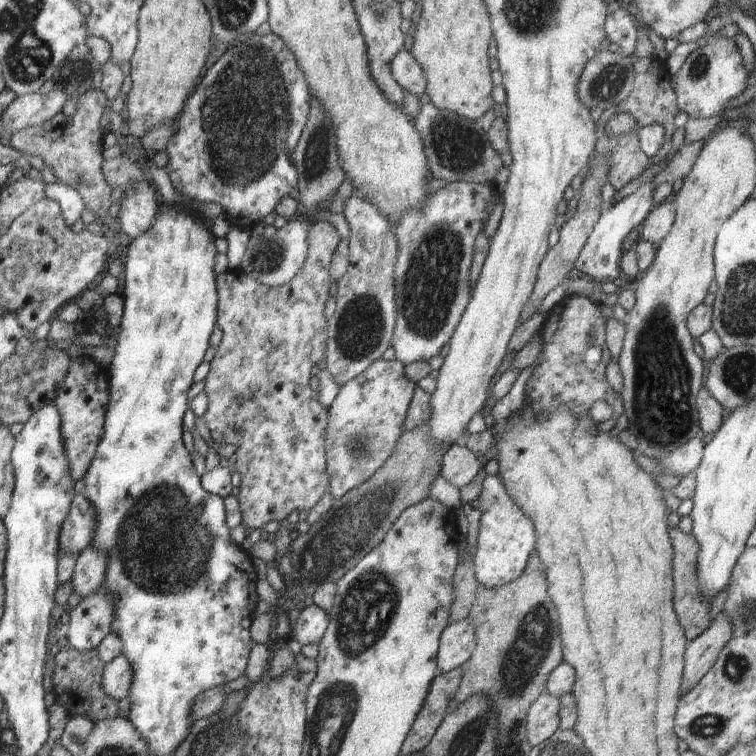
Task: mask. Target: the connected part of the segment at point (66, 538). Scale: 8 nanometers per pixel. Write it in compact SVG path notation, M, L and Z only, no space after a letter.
M75 494L68 516L60 528L58 536L60 553L74 554L77 557L82 550L91 546L94 530L96 530L96 512L90 500L83 494Z

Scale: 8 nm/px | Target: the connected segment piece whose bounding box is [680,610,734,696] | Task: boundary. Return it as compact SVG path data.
M722 610L698 638L689 640L684 653L684 678L680 696L687 694L690 688L698 684L698 680L702 680L733 636L734 626L730 624L726 610Z

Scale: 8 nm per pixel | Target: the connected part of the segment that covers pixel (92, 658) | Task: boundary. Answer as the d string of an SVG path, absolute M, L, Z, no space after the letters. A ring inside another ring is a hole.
M68 643L55 655L54 665L52 673L53 698L58 706L65 709L66 715L70 719L80 717L81 714L84 716L85 713L87 714L86 718L90 718L94 723L119 717L120 702L110 698L102 690L104 662L98 658L96 650L78 652Z

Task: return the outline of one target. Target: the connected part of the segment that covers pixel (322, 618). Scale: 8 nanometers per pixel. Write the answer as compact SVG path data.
M316 604L306 608L294 615L289 638L296 639L298 644L318 644L328 628L328 613L324 612Z

